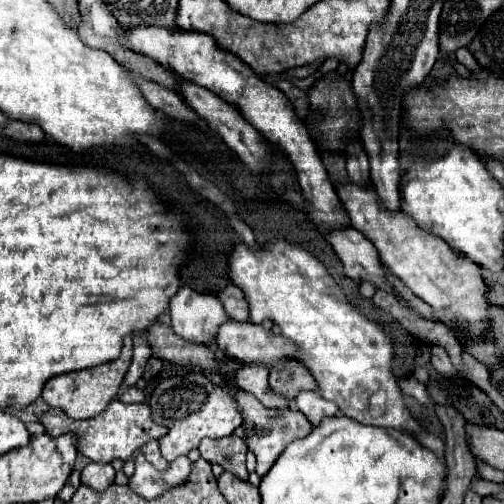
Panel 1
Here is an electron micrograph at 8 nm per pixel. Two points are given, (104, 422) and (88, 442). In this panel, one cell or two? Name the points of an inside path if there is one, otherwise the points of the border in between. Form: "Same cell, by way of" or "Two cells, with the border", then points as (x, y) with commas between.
Same cell, by way of (100, 436)

